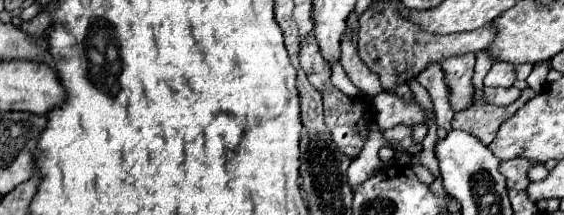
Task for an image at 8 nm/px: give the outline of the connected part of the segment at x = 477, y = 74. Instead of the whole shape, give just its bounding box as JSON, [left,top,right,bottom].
[474,51,492,103]

